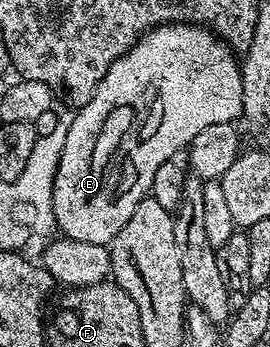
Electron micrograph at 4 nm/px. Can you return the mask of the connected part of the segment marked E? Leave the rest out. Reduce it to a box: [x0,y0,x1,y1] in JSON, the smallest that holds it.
[53,23,243,245]

